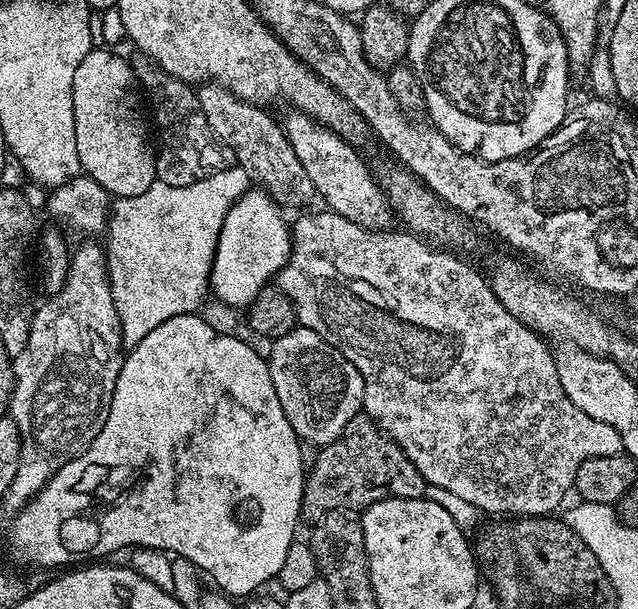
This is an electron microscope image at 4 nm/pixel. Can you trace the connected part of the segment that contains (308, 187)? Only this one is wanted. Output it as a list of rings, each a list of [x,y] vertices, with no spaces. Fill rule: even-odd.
[[[204,82],[199,85],[196,97],[202,106],[202,114],[206,114],[206,122],[210,122],[210,130],[220,139],[221,144],[234,157],[235,163],[245,168],[249,177],[259,187],[268,192],[277,204],[285,209],[296,208],[314,193],[310,178],[302,162],[298,162],[298,154],[294,154],[294,146],[284,137],[283,127],[271,116],[271,111],[261,105],[251,104],[226,90],[221,84]]]

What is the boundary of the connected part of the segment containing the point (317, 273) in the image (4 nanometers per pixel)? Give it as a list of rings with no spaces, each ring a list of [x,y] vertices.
[[[321,210],[321,212],[312,212],[309,216],[301,218],[297,224],[291,225],[292,230],[292,256],[286,261],[284,267],[276,273],[274,277],[275,287],[286,294],[286,298],[290,298],[290,302],[296,311],[296,318],[301,328],[309,328],[320,335],[327,344],[334,346],[341,354],[350,362],[354,362],[354,366],[358,370],[358,374],[362,374],[364,379],[364,406],[362,409],[363,415],[369,420],[376,422],[377,428],[381,432],[385,432],[396,445],[406,454],[406,458],[410,458],[410,462],[414,462],[414,466],[418,470],[418,474],[422,474],[425,485],[436,488],[441,488],[444,492],[449,492],[452,496],[457,496],[464,504],[469,504],[472,508],[477,508],[480,512],[493,512],[496,518],[527,518],[530,516],[552,516],[555,513],[555,508],[567,498],[576,487],[576,475],[578,474],[578,466],[582,466],[582,462],[586,462],[586,458],[602,458],[603,456],[618,456],[622,452],[622,434],[618,430],[614,430],[614,426],[606,426],[606,422],[598,422],[598,418],[590,418],[590,414],[582,414],[582,410],[578,410],[578,406],[574,406],[574,402],[570,402],[570,398],[566,398],[566,390],[562,390],[562,382],[558,382],[558,366],[556,365],[556,357],[553,349],[545,342],[545,339],[539,332],[527,328],[525,324],[518,318],[514,318],[514,314],[510,314],[510,310],[506,310],[506,306],[502,306],[502,302],[498,302],[498,298],[494,294],[491,283],[487,279],[484,280],[467,264],[464,260],[459,260],[459,255],[453,254],[448,250],[437,250],[431,243],[425,242],[421,237],[407,231],[399,230],[400,232],[392,232],[393,230],[373,230],[371,228],[363,228],[354,222],[350,222],[346,218],[339,216],[337,212],[329,212]]]

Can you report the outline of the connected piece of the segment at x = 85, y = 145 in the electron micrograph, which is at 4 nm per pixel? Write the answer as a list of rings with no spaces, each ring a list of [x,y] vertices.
[[[94,46],[88,51],[86,58],[82,58],[78,70],[74,72],[74,142],[78,142],[78,162],[80,163],[81,173],[85,176],[89,176],[94,182],[98,182],[98,186],[105,188],[105,190],[107,190],[113,197],[146,194],[146,190],[150,190],[150,186],[157,183],[156,153],[154,151],[153,141],[152,144],[148,141],[148,128],[150,132],[150,124],[146,119],[145,109],[144,112],[140,109],[140,100],[142,104],[142,96],[138,91],[136,73],[132,71],[131,63],[129,63],[127,59],[124,61],[116,52],[119,51],[113,50],[108,46]]]

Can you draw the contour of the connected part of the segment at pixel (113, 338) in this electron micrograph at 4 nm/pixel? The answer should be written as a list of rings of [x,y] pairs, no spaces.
[[[84,244],[80,249],[71,253],[68,261],[68,277],[66,282],[61,286],[59,292],[55,293],[44,305],[37,307],[33,314],[33,322],[30,326],[29,341],[26,342],[25,349],[18,353],[12,362],[12,373],[16,381],[14,382],[14,390],[12,391],[12,403],[10,405],[10,415],[12,421],[18,426],[20,431],[20,457],[18,458],[18,474],[14,478],[14,482],[10,482],[10,490],[7,496],[3,497],[2,504],[9,508],[9,513],[15,514],[36,495],[37,492],[43,490],[50,482],[50,478],[54,478],[54,474],[62,466],[66,466],[66,462],[70,462],[78,454],[82,454],[90,446],[90,442],[94,442],[94,438],[98,438],[98,430],[102,430],[102,426],[108,417],[108,405],[112,402],[112,395],[116,389],[118,382],[118,374],[120,368],[124,365],[124,357],[126,355],[124,349],[124,339],[122,338],[122,330],[118,322],[118,310],[114,310],[114,298],[110,290],[110,282],[108,281],[108,266],[106,263],[105,251],[96,244]]]

